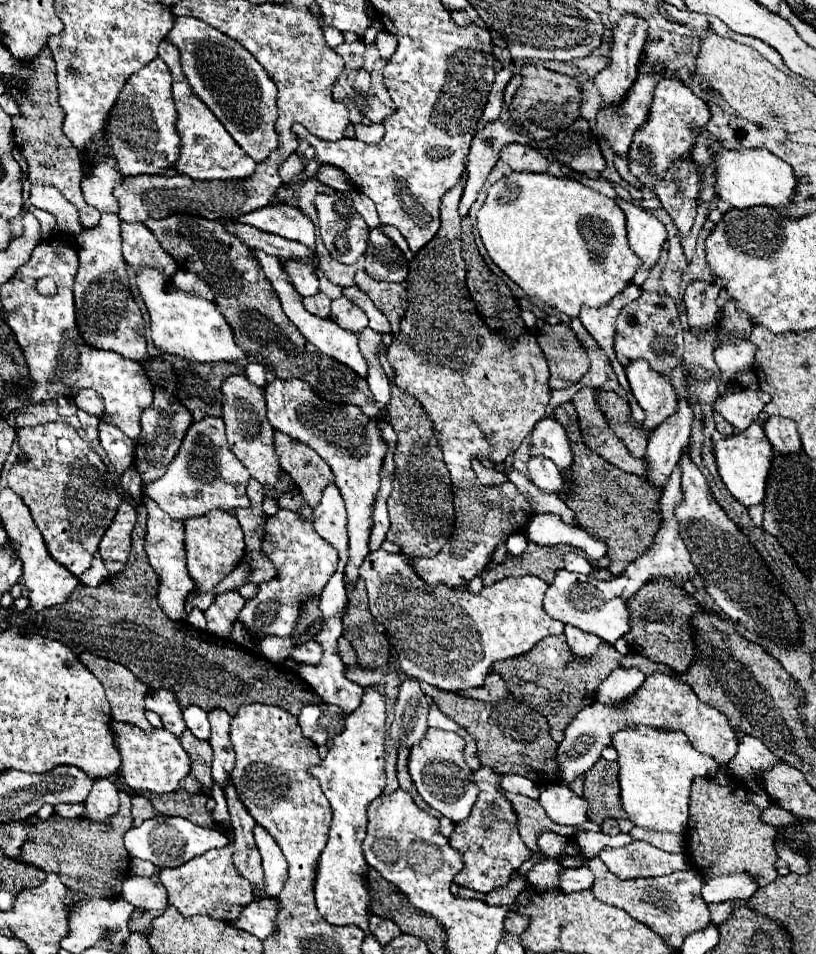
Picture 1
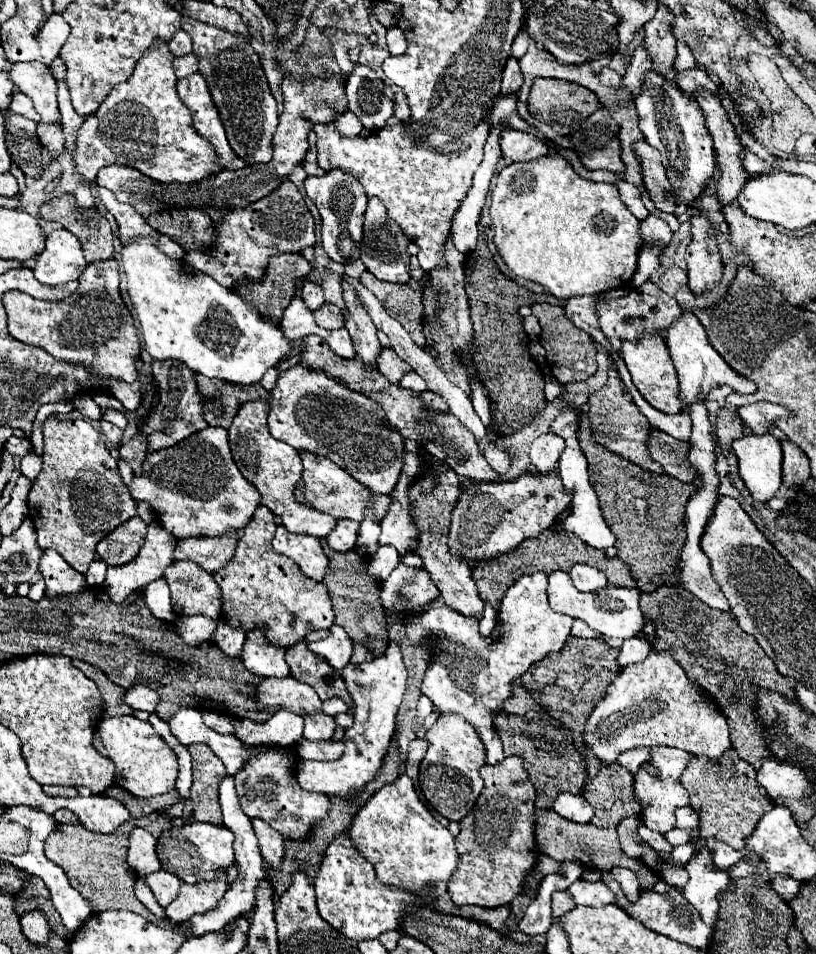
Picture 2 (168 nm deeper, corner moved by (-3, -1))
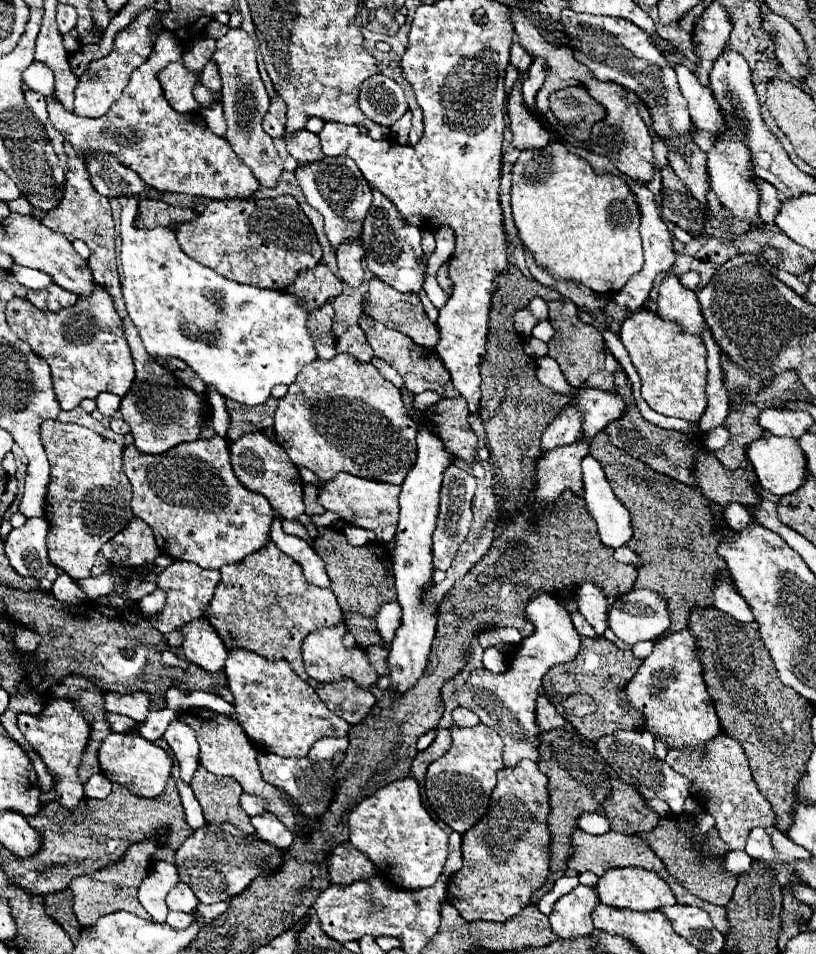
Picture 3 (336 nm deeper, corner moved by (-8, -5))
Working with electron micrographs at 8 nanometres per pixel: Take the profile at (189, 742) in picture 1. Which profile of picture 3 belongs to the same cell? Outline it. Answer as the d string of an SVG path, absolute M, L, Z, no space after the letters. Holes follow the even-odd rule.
M198 766L194 778L190 782L202 810L204 818L210 824L234 824L246 834L254 834L250 816L244 814L238 798L242 794L242 786L230 776L216 776L204 766Z

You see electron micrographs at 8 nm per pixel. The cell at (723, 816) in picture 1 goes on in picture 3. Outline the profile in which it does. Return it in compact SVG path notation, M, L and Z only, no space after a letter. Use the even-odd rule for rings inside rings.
M720 734L714 738L712 746L708 746L708 754L684 754L680 750L668 750L666 764L690 780L692 798L698 800L704 812L716 818L716 830L730 850L742 850L752 828L774 826L776 814L770 802L758 792L742 746L730 736Z

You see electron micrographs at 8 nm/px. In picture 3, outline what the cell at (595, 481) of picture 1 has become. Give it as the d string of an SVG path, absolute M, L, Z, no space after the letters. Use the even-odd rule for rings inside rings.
M602 430L602 432L598 432L598 434L596 434L596 438L590 442L590 454L592 454L600 464L602 464L604 474L606 474L606 478L608 478L608 482L610 482L610 486L612 486L612 490L614 490L614 494L616 494L616 498L622 502L622 506L626 506L626 508L628 508L630 518L632 518L632 530L634 530L634 534L632 534L632 538L628 540L628 544L626 544L626 546L628 546L628 548L632 548L632 550L640 556L638 580L636 580L634 588L648 588L648 590L654 590L656 594L660 594L660 596L664 598L666 608L668 608L668 614L670 614L670 628L668 628L662 636L684 630L684 628L686 628L688 614L690 614L690 608L692 608L692 606L702 606L702 608L704 608L704 606L712 606L710 588L712 588L712 582L714 582L714 574L716 574L716 572L724 572L724 574L728 576L726 566L724 566L724 560L716 554L716 546L718 546L720 538L724 538L724 536L728 536L728 534L732 534L732 532L734 532L734 530L726 524L726 520L724 520L724 516L722 516L722 506L720 506L720 504L716 504L716 502L712 502L712 500L708 500L708 498L704 498L704 496L700 494L700 490L698 490L698 488L688 486L688 484L682 484L682 482L678 482L678 480L672 480L672 478L668 478L668 476L664 476L664 474L660 474L660 472L656 472L656 470L648 468L644 462L640 462L640 460L636 460L636 458L628 456L626 452L618 450L616 446L612 446L612 444L608 442L608 436L606 436L606 432L604 432L604 430Z

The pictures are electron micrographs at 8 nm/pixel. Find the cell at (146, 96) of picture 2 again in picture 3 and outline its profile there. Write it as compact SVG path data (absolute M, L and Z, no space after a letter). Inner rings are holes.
M164 30L150 54L150 58L130 76L130 82L122 96L110 106L108 114L100 118L80 118L64 110L64 106L54 98L54 76L52 70L42 62L32 62L22 74L24 84L46 96L48 114L52 126L72 144L76 154L86 160L88 154L112 154L120 164L132 168L148 186L158 192L184 192L208 198L244 198L260 188L252 170L232 152L228 142L214 136L202 118L194 114L176 112L164 98L158 72L164 66L180 60L182 44L180 40Z

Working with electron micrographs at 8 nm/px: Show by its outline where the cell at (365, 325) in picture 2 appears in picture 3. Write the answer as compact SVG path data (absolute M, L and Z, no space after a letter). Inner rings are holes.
M362 242L356 244L344 244L338 250L338 272L340 280L346 282L348 286L360 286L364 282L364 270L362 270L362 256L364 248Z

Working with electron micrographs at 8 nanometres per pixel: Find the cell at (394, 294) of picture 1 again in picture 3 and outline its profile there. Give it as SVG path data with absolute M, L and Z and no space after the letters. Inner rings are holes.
M372 278L368 282L368 296L366 296L366 302L368 302L368 314L372 314L372 318L376 322L382 322L384 326L392 328L392 330L398 330L406 336L410 336L418 346L422 348L434 348L436 342L438 342L438 330L436 330L436 324L430 322L422 302L420 302L420 296L414 294L414 292L398 292L398 290L392 290L388 284L380 282L378 278Z

